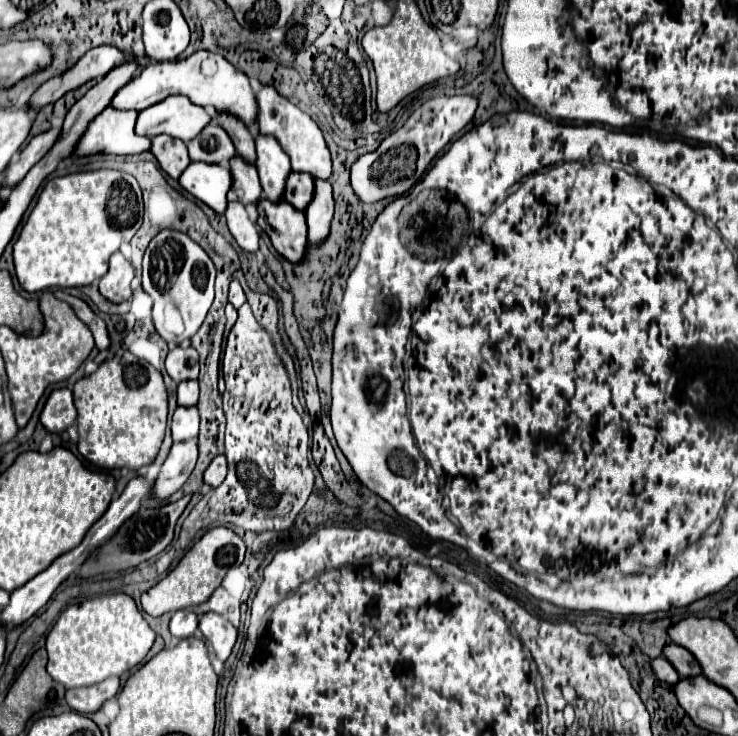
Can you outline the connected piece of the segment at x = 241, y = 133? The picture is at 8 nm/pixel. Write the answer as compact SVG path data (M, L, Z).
M214 112L214 118L232 138L232 142L236 146L236 154L240 154L242 158L246 158L252 164L254 156L256 156L256 150L254 150L254 138L252 138L248 126L240 118L236 118L232 114L226 114L226 112L222 112L222 114Z

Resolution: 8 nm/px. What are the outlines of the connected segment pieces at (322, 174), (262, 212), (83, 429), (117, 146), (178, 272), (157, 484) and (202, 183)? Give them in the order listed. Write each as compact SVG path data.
M262 84L262 88L256 94L256 102L258 102L256 126L258 126L260 134L270 134L270 136L278 138L284 152L292 160L292 170L308 172L316 178L330 178L330 174L332 174L330 172L332 170L330 152L324 142L322 130L316 126L316 122L306 112L302 112L298 106L294 106L290 100L280 96L280 92L270 84Z
M278 200L258 202L258 224L272 238L274 248L290 262L300 262L306 246L306 216L292 204Z
M124 352L122 356L104 360L94 374L80 378L74 384L72 392L76 410L78 410L78 452L88 462L92 462L98 468L106 468L106 470L124 468L124 466L138 470L154 462L160 450L160 444L164 440L166 414L168 414L168 392L166 392L162 374L152 364L132 356L130 352Z
M106 108L98 114L74 146L70 158L94 156L94 154L140 154L150 150L150 138L140 138L134 134L136 124L134 110L112 110Z
M162 230L146 248L142 270L142 288L154 300L152 318L158 334L168 342L168 346L188 346L214 300L216 268L212 260L186 234Z
M196 440L172 444L166 462L162 464L158 476L154 478L150 496L156 500L166 500L174 492L178 492L182 484L188 480L190 472L194 470L196 458L198 458Z
M190 162L178 182L186 192L214 208L216 214L222 214L226 210L226 192L232 184L228 168L220 164L212 166L206 162Z

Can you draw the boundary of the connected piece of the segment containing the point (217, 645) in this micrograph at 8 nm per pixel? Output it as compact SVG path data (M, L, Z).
M206 612L200 618L198 628L200 628L204 640L208 642L208 646L212 646L212 650L216 652L216 656L222 662L226 662L226 658L230 656L232 646L236 642L238 630L228 620L224 620L220 614L214 614L214 612Z

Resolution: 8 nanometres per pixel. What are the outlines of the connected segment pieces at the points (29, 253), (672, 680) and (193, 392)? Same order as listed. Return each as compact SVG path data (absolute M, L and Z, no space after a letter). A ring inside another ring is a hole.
M94 170L94 172L78 172L78 174L68 174L68 176L62 176L62 178L52 178L46 182L42 194L38 196L38 202L32 210L32 214L28 216L26 224L22 226L20 230L20 236L18 236L18 242L14 244L14 266L16 266L16 276L18 276L18 282L20 286L26 290L26 292L38 292L38 290L44 290L44 288L72 288L72 286L88 286L92 284L94 280L100 280L106 272L108 272L108 258L120 248L120 244L126 240L130 242L134 238L134 234L138 232L140 224L142 224L142 192L140 192L140 186L136 182L134 176L130 174L124 174L120 170Z
M658 656L658 658L654 658L650 664L652 664L652 672L654 672L654 676L656 676L658 680L668 682L668 684L676 684L676 682L680 680L678 672L672 668L672 664L670 664L666 658Z
M198 382L178 384L178 406L196 406L198 402Z

